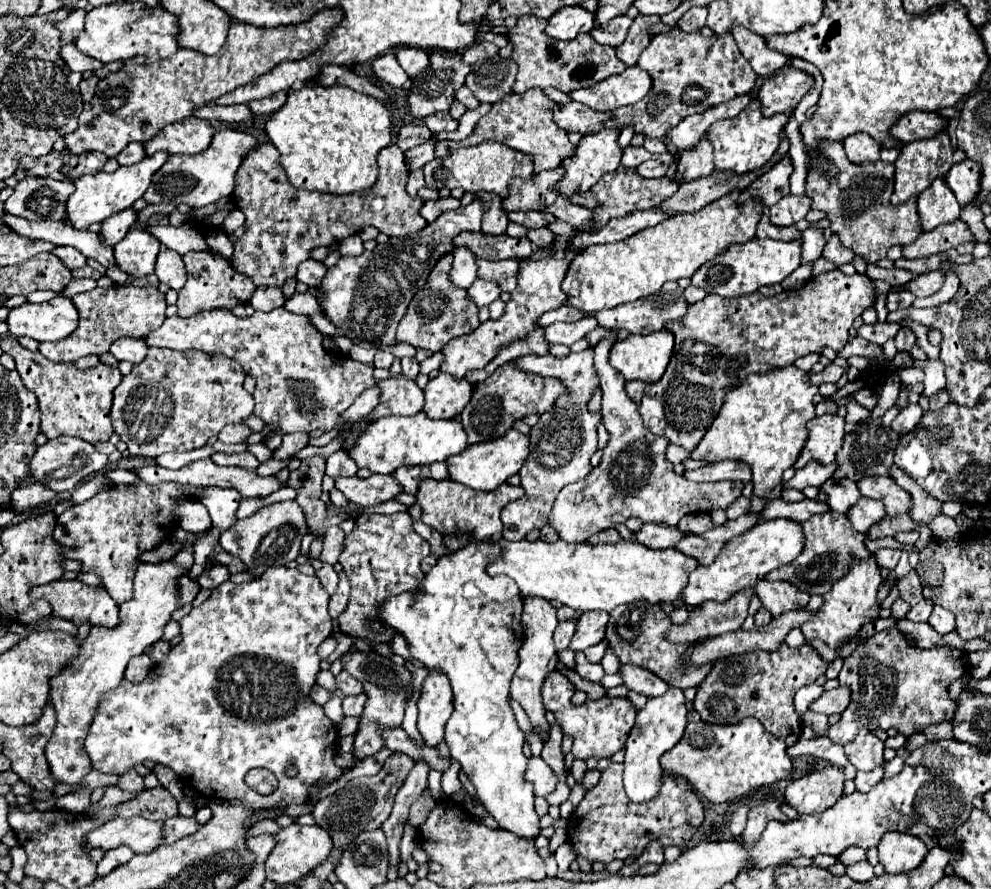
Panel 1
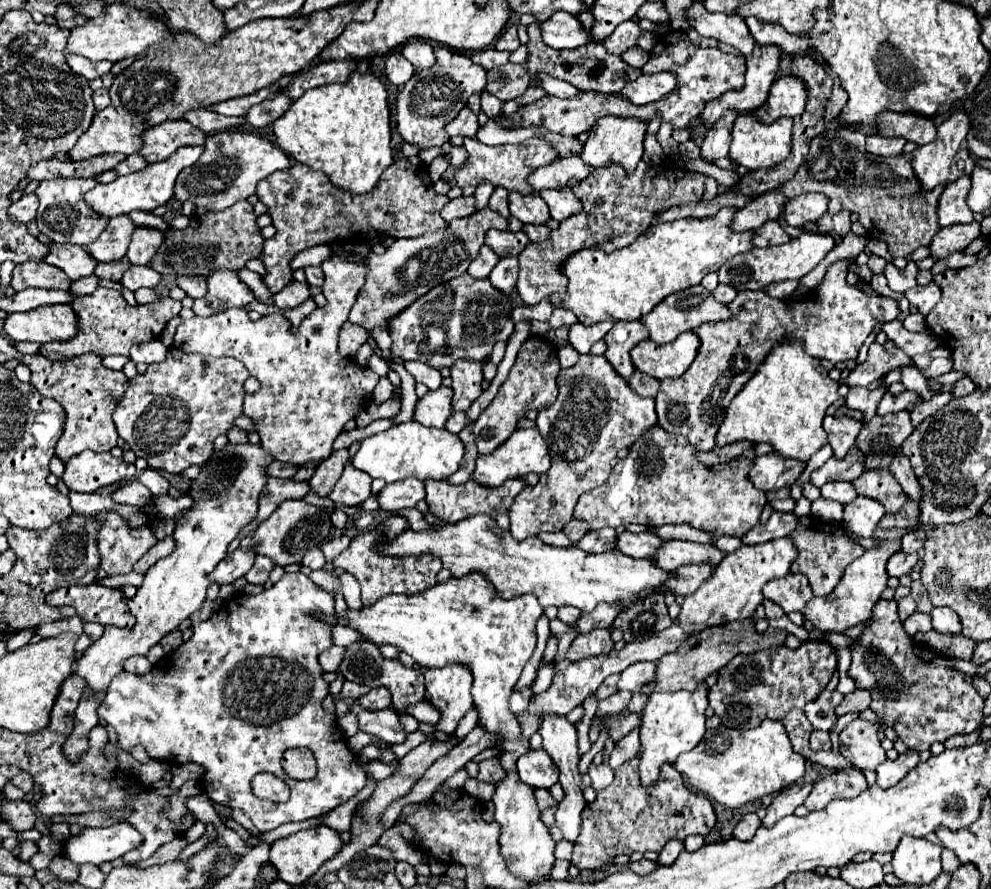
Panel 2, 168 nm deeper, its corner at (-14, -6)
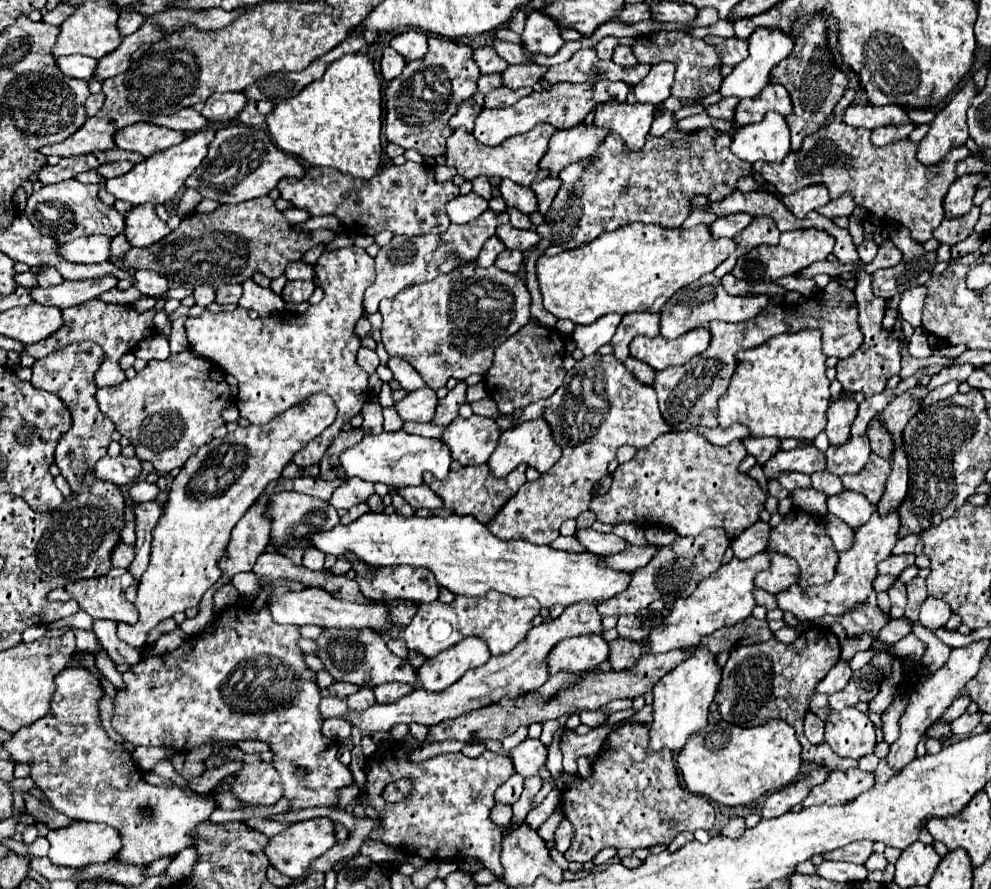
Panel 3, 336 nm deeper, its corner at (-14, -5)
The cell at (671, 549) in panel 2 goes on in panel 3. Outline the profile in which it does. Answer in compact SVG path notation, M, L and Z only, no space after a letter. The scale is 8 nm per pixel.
M647 544L647 546L629 546L627 550L613 554L613 556L605 556L605 564L615 568L615 570L627 570L627 572L635 572L637 568L647 566L655 552L659 550L659 546Z

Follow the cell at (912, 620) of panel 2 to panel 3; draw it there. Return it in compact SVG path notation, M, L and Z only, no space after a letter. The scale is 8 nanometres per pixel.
M899 618L899 620L891 620L881 632L879 632L879 640L887 642L887 644L895 644L899 642L903 636L911 634L913 630L913 622L909 618Z

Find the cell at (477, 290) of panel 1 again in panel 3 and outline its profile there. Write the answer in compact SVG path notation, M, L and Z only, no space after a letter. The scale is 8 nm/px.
M503 250L495 260L495 266L509 274L517 274L521 270L521 264L523 264L523 254L519 250Z

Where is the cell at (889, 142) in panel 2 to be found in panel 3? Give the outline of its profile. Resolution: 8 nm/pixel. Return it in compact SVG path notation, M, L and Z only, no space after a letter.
M915 124L875 128L873 134L871 134L871 144L875 144L875 146L887 146L887 144L893 144L893 142L905 140L913 128L915 128Z

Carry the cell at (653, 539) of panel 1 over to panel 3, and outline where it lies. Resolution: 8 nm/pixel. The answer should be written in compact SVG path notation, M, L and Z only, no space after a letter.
M585 528L585 530L579 530L575 532L577 540L589 550L589 552L595 552L595 554L615 554L615 552L623 552L629 548L629 542L615 536L615 534L603 534L603 532L595 532L593 528Z

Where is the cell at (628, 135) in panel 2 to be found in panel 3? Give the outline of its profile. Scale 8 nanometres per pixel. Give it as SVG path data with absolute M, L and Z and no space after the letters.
M599 104L595 110L595 126L607 128L611 134L619 134L625 140L629 152L643 148L643 140L649 134L655 106L651 104Z

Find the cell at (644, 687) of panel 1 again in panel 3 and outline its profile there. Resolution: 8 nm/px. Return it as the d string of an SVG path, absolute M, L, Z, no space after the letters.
M617 638L615 642L609 644L611 646L611 654L609 654L609 662L613 666L613 670L621 672L627 668L633 668L641 656L641 648L637 642L633 640L623 640Z

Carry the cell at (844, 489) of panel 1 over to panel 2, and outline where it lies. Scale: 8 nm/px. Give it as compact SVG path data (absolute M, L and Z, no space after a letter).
M835 481L835 483L827 483L821 487L821 495L827 497L827 499L833 499L833 501L839 501L839 503L851 503L857 493L853 489L851 483L843 483L843 481Z

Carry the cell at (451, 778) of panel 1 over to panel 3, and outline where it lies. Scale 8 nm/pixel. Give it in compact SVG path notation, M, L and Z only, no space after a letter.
M520 726L516 732L501 741L502 747L509 752L528 736L527 726Z

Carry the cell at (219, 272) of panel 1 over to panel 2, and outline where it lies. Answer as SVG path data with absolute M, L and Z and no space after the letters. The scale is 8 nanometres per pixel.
M231 271L213 273L207 279L207 283L209 283L207 295L193 303L193 311L197 315L205 317L205 315L225 311L229 307L245 307L255 299L251 289L243 281L239 281L237 273Z

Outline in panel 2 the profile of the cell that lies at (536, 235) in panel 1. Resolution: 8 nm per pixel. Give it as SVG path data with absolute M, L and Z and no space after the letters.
M523 225L523 231L527 233L527 237L529 237L531 241L541 241L541 237L547 239L549 227L545 227L545 225Z

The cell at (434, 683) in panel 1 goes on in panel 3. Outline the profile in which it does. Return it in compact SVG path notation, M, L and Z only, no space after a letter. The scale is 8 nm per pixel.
M465 638L443 654L425 660L419 668L421 686L429 692L441 692L455 684L467 670L485 664L491 658L489 648L479 638Z

